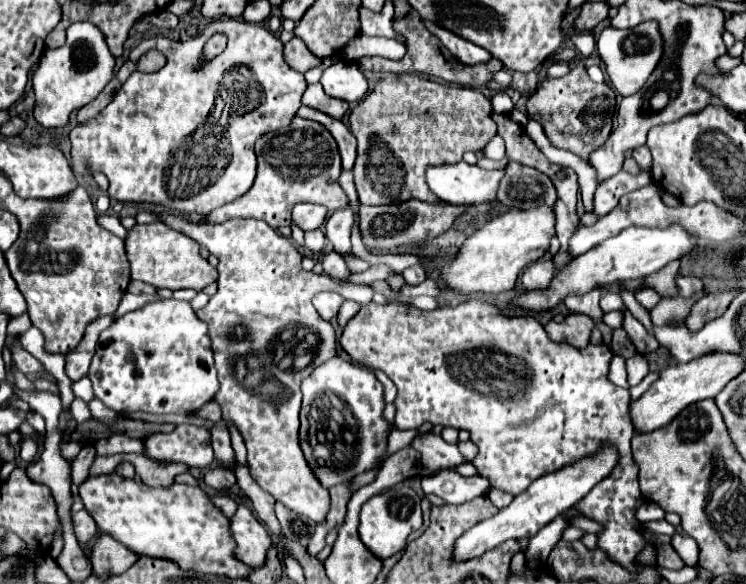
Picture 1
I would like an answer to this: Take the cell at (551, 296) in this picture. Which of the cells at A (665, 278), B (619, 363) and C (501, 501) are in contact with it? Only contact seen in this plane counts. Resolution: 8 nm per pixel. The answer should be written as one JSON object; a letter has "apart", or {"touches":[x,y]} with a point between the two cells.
{"A":{"touches":[661,267]},"B":"apart","C":"apart"}

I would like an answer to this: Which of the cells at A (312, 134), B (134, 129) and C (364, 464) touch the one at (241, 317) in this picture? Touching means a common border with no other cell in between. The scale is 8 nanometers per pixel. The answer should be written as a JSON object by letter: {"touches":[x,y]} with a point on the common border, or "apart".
{"A":{"touches":[240,218]},"B":{"touches":[172,212]},"C":{"touches":[299,424]}}

